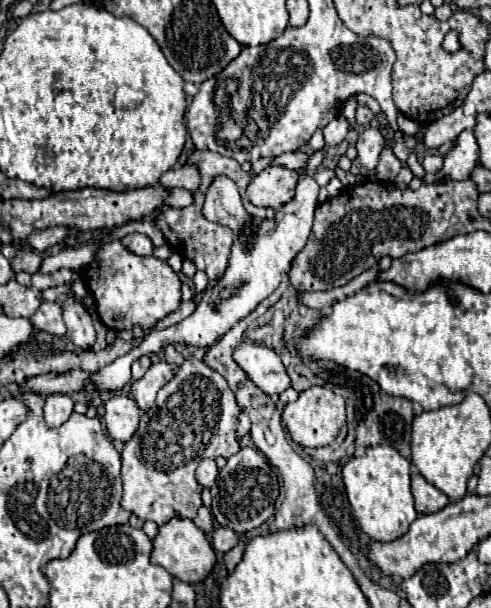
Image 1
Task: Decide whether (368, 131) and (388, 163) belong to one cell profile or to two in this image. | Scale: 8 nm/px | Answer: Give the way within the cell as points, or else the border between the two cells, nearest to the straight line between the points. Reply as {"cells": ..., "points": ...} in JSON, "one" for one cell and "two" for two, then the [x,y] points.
{"cells":"two","points":[[379,129],[381,131],[381,134],[383,135],[383,138],[385,139],[385,147],[383,148],[381,155]]}

